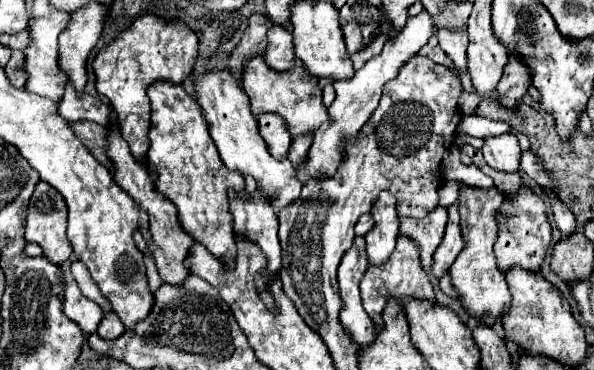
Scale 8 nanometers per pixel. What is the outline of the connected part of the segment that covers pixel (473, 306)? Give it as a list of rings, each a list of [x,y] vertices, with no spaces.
[[[462,184],[460,190],[460,216],[462,216],[462,238],[464,238],[464,250],[458,254],[454,264],[450,266],[452,286],[456,288],[462,308],[476,318],[478,322],[486,326],[494,326],[512,306],[512,298],[508,292],[508,284],[502,276],[502,272],[496,268],[496,258],[492,252],[492,246],[496,242],[496,220],[494,212],[504,202],[504,194],[500,194],[496,188],[472,188]]]

